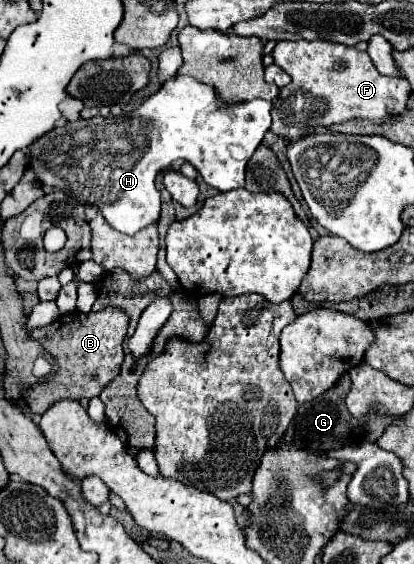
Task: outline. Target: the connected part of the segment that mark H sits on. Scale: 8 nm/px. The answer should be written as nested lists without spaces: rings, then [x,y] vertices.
[[[174,76],[154,96],[150,96],[146,102],[142,102],[128,114],[120,114],[116,118],[80,118],[76,122],[66,122],[62,128],[54,128],[44,136],[36,138],[30,144],[28,168],[36,174],[36,180],[40,184],[52,188],[56,186],[58,190],[68,192],[68,196],[80,200],[82,204],[100,208],[112,228],[124,234],[132,234],[158,220],[160,192],[156,192],[154,178],[162,168],[168,168],[174,162],[188,160],[200,172],[206,184],[222,192],[244,188],[246,162],[264,140],[264,134],[270,130],[270,108],[272,104],[262,98],[248,100],[242,104],[222,104],[218,100],[218,94],[212,88],[208,90],[208,84],[202,84],[192,76]]]

